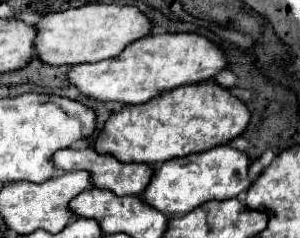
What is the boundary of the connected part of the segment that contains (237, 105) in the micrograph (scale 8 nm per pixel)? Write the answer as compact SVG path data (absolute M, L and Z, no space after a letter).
M212 80L186 84L166 90L140 106L124 106L120 112L110 114L102 132L92 142L98 154L110 154L120 162L142 162L160 166L170 158L180 158L192 152L210 150L218 144L228 144L240 136L250 120L248 108L232 96L226 88Z

